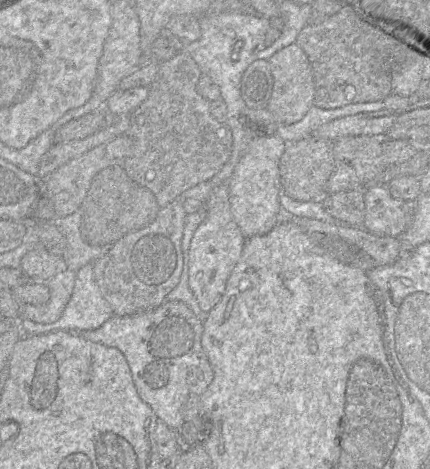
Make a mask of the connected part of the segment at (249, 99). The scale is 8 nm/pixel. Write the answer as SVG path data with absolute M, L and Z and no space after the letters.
M258 59L245 70L241 79L241 96L249 108L267 108L272 94L273 77L268 60Z

